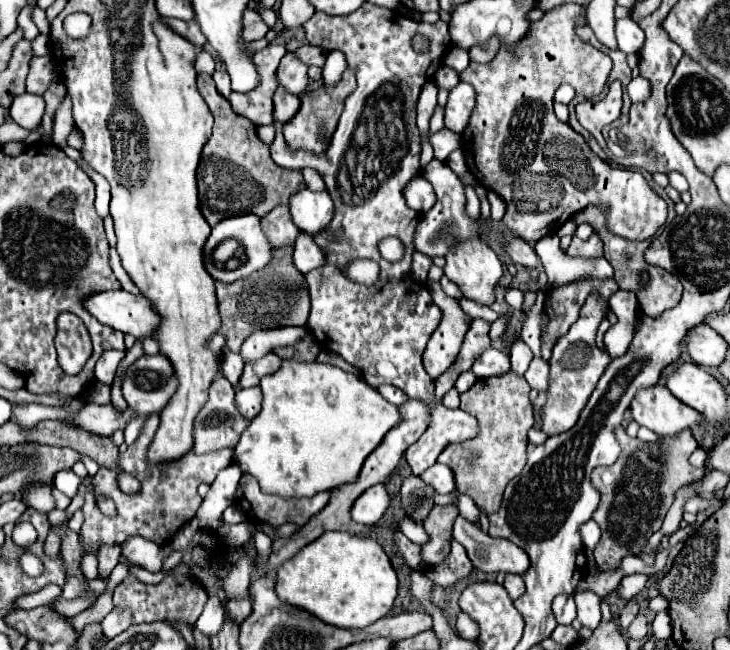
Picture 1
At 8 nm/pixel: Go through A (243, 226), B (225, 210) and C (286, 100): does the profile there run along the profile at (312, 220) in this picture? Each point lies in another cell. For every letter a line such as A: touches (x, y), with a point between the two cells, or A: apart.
A: apart
B: touches (294, 193)
C: apart

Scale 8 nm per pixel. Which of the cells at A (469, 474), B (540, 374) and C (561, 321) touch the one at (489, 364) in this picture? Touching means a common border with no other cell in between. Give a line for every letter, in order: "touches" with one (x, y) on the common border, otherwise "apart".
A: touches (493, 375)
B: apart
C: apart

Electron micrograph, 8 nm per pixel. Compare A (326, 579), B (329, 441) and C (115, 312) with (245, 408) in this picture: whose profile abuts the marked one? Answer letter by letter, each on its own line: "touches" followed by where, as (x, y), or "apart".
A: apart
B: touches (261, 403)
C: apart

